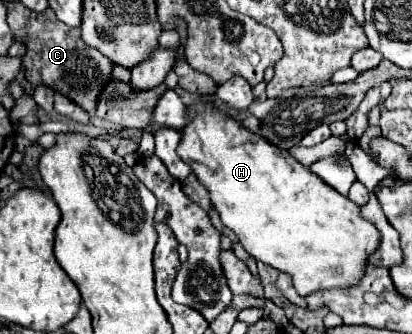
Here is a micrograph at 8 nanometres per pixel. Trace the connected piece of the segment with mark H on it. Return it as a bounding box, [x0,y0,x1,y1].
[177,102,381,296]

